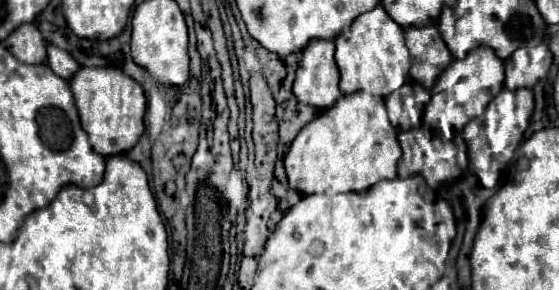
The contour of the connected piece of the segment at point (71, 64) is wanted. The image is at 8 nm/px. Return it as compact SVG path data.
M53 44L47 46L47 64L63 80L69 80L79 70L79 64L73 60L73 56Z

